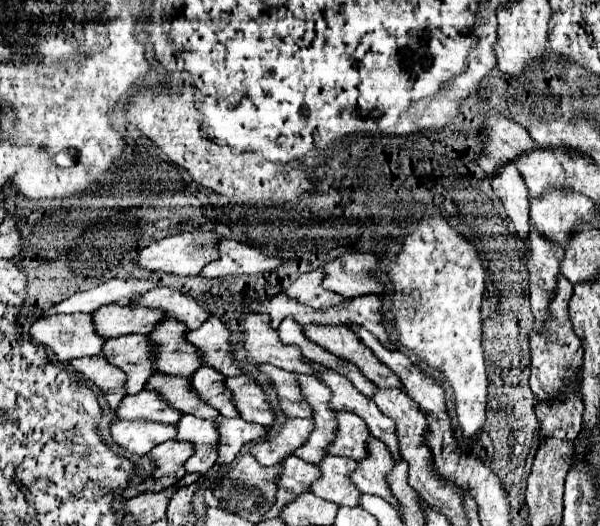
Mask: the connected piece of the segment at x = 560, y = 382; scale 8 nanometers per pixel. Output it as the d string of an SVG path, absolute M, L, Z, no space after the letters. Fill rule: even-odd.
M561 277L557 293L551 301L549 319L545 321L545 331L543 333L533 331L529 337L529 345L531 345L531 379L529 379L529 383L531 383L535 403L541 403L541 399L553 399L553 395L557 395L557 391L565 391L565 387L569 387L569 379L577 379L577 375L581 375L583 343L579 343L581 337L575 335L573 325L571 325L571 317L569 317L571 295L573 295L573 285L565 277Z

